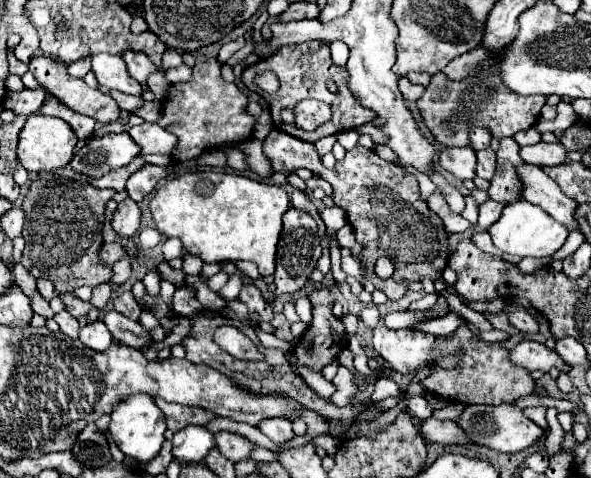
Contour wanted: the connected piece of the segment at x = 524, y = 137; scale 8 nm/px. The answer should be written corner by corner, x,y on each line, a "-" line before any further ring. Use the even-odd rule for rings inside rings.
534,127
518,132
513,137
520,146
533,145
541,141
541,133

